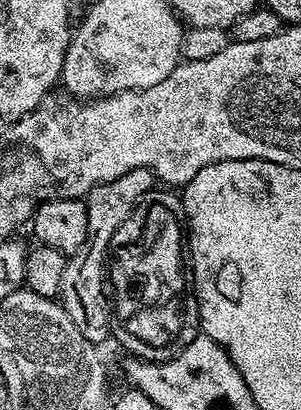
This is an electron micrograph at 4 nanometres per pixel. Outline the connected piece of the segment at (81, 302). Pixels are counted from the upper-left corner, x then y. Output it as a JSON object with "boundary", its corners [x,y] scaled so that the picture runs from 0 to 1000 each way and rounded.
{"boundary":[[[435,415],[432,420],[419,420],[419,429],[392,429],[392,439],[365,439],[352,449],[326,449],[286,476],[286,500],[292,507],[286,566],[292,568],[292,583],[286,585],[286,595],[272,595],[272,605],[259,605],[259,615],[246,615],[226,629],[219,663],[206,663],[206,705],[196,712],[193,727],[213,749],[213,759],[233,771],[233,780],[246,780],[259,810],[272,810],[272,820],[286,820],[286,829],[299,829],[312,839],[336,839],[332,834],[352,832],[355,824],[362,832],[365,824],[365,805],[359,815],[365,727],[352,715],[352,632],[365,620],[372,578],[379,576],[379,566],[392,566],[399,549],[425,534],[439,510],[488,473],[502,473],[508,461],[512,437],[495,415]]]}

